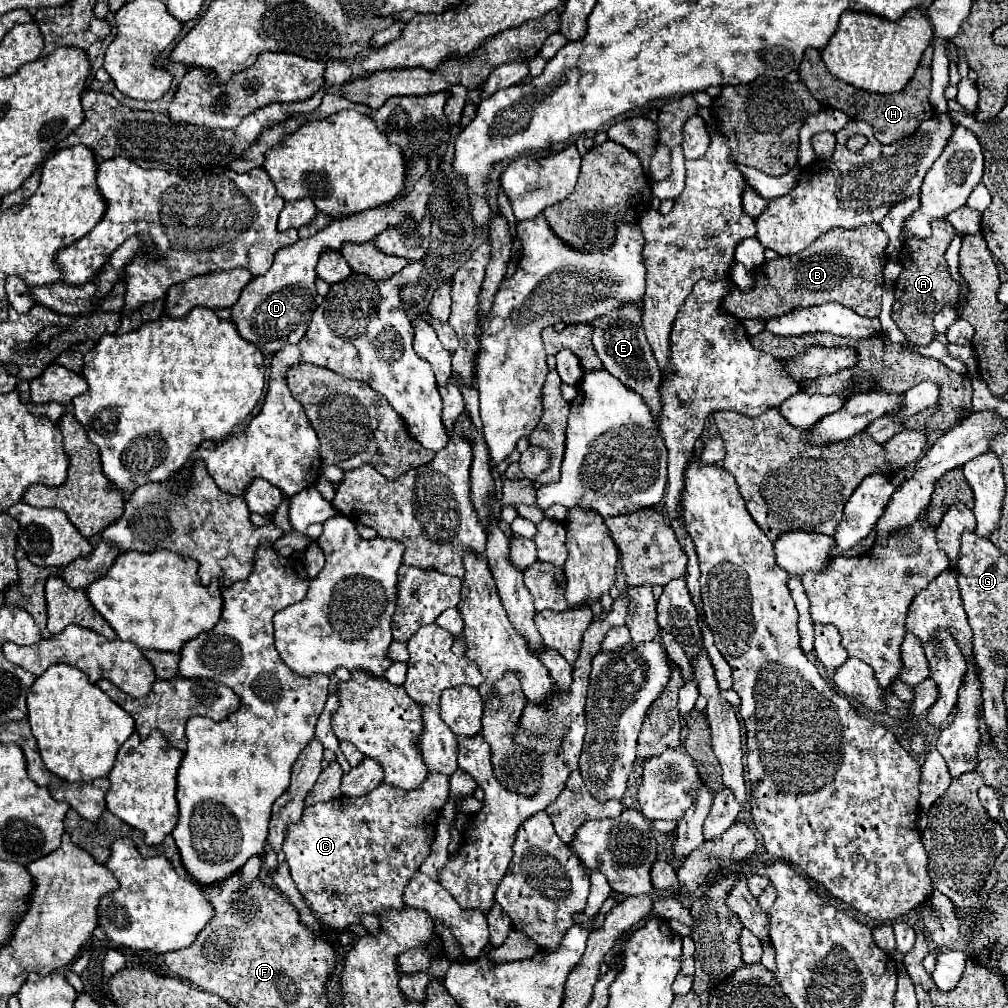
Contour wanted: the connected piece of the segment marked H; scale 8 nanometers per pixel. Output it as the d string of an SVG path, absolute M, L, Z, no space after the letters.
M930 44L926 48L926 54L922 56L914 76L910 78L910 82L906 84L906 88L902 92L896 94L872 94L866 90L858 90L838 78L834 78L828 68L824 66L824 62L820 60L820 52L818 50L806 50L802 64L798 68L800 74L800 82L806 84L806 88L810 88L810 94L824 106L824 108L832 108L832 110L842 110L844 114L848 114L850 118L856 120L864 120L870 122L874 128L874 136L880 144L892 144L898 140L904 140L908 136L912 136L918 130L918 124L922 124L922 120L928 120L930 116L934 116L934 108L928 100L930 94L930 62L932 62L932 50L934 46Z

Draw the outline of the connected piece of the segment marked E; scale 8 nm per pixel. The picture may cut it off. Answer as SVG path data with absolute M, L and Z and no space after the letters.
M626 306L620 310L608 312L606 316L592 322L592 330L594 330L592 340L594 340L594 348L596 348L598 356L602 358L604 370L608 370L622 384L626 384L628 388L638 392L642 396L642 400L646 400L652 420L658 428L658 420L660 420L660 412L662 412L662 402L660 402L662 376L660 376L658 364L654 360L654 354L650 350L650 344L644 336L640 316L642 316L642 310L638 306Z

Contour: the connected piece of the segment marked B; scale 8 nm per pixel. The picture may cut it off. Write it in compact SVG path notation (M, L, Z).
M878 224L854 230L832 228L818 236L810 248L794 256L778 256L766 260L754 270L754 286L742 292L730 284L730 292L722 300L722 310L738 320L770 320L796 308L812 308L826 302L838 302L852 308L860 316L878 316L882 300L882 266L886 264L888 236Z

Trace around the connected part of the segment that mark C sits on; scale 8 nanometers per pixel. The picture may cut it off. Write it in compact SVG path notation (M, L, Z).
M428 774L424 784L416 790L400 790L390 784L380 784L370 794L360 798L336 798L330 802L318 802L306 806L298 824L290 824L282 852L290 866L292 880L302 892L306 904L316 918L334 932L346 932L352 924L360 924L362 916L406 908L402 904L402 892L420 864L430 856L434 840L436 818L448 798L448 776Z

